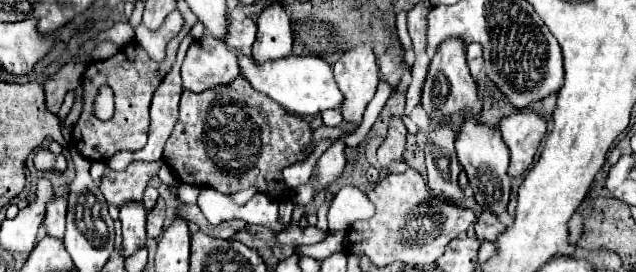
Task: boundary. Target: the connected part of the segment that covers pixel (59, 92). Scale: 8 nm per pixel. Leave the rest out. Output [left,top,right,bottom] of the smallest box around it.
[43,60,85,114]

